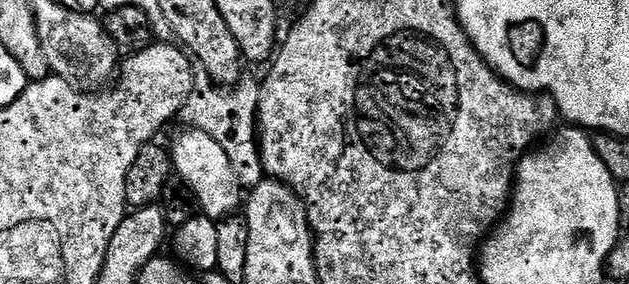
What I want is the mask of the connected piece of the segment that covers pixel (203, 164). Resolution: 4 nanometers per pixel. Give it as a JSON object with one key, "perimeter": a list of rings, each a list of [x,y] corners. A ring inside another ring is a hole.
{"perimeter":[[[182,130],[172,147],[172,168],[187,186],[194,191],[194,199],[201,215],[218,222],[237,213],[244,204],[244,189],[233,172],[228,155],[206,132]]]}

